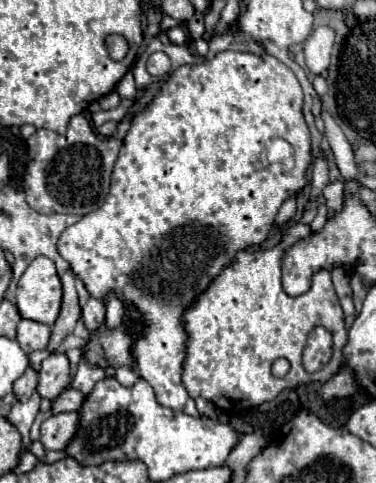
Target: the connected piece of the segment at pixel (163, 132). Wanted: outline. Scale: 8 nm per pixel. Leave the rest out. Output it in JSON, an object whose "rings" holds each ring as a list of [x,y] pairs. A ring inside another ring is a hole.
{"rings":[[[224,51],[218,53],[214,59],[206,59],[202,63],[194,63],[194,65],[184,65],[180,69],[176,69],[174,73],[170,73],[170,77],[162,83],[160,91],[152,97],[152,101],[134,115],[132,125],[124,137],[124,145],[120,149],[118,161],[114,165],[112,171],[112,183],[110,183],[110,193],[106,203],[92,211],[90,215],[84,215],[78,223],[70,225],[68,229],[64,229],[64,233],[58,239],[58,253],[70,263],[72,271],[76,277],[80,277],[86,285],[86,289],[90,291],[92,297],[104,299],[106,291],[112,289],[116,291],[118,299],[124,305],[134,305],[146,321],[144,333],[140,335],[140,339],[134,343],[134,357],[136,357],[136,367],[142,379],[146,379],[154,393],[156,399],[160,401],[160,405],[168,407],[168,409],[176,409],[182,411],[186,401],[188,401],[188,391],[182,385],[182,363],[184,363],[184,351],[186,351],[186,331],[182,325],[182,313],[184,309],[192,303],[192,299],[196,295],[200,295],[214,277],[220,275],[220,271],[230,265],[236,257],[236,251],[242,251],[250,245],[258,245],[266,239],[268,231],[274,225],[274,217],[280,209],[280,205],[296,195],[296,191],[300,191],[308,181],[306,181],[306,173],[312,161],[312,153],[310,153],[310,131],[308,125],[302,117],[302,89],[300,83],[296,79],[296,75],[280,61],[276,61],[276,57],[272,55],[254,55],[254,53],[240,53],[240,51]]]}

